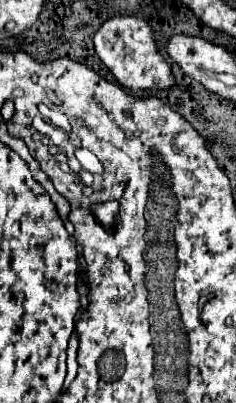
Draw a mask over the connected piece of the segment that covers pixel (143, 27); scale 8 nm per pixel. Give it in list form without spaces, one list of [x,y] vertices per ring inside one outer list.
[[[110,17],[94,35],[94,51],[120,85],[132,91],[170,89],[176,85],[170,63],[160,55],[150,25],[140,17]]]

